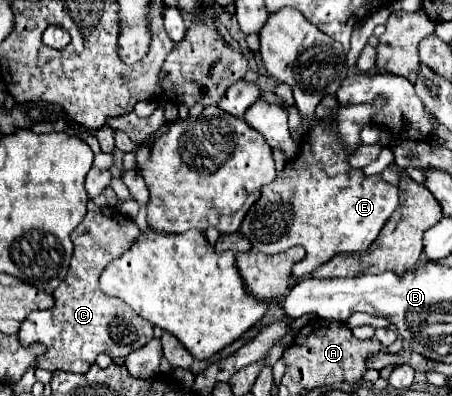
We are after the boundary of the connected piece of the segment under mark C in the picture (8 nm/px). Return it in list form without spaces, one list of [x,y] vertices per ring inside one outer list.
[[[89,202],[87,216],[71,234],[75,252],[67,272],[67,284],[63,282],[53,292],[55,306],[45,312],[31,312],[19,330],[19,342],[23,346],[31,346],[35,342],[47,346],[47,354],[37,360],[39,368],[85,374],[99,354],[109,354],[113,360],[127,358],[133,350],[143,348],[143,344],[153,338],[151,322],[131,312],[131,308],[121,300],[107,298],[99,290],[99,276],[105,266],[127,252],[137,238],[139,228],[133,220],[117,208],[99,208]]]

